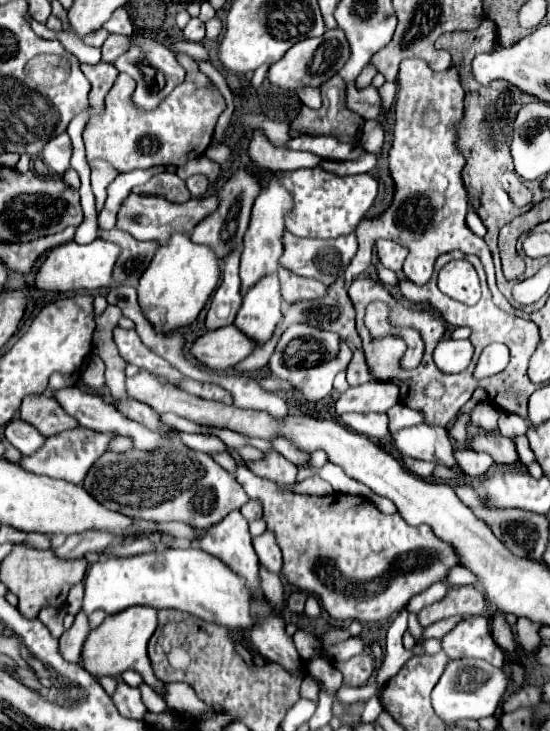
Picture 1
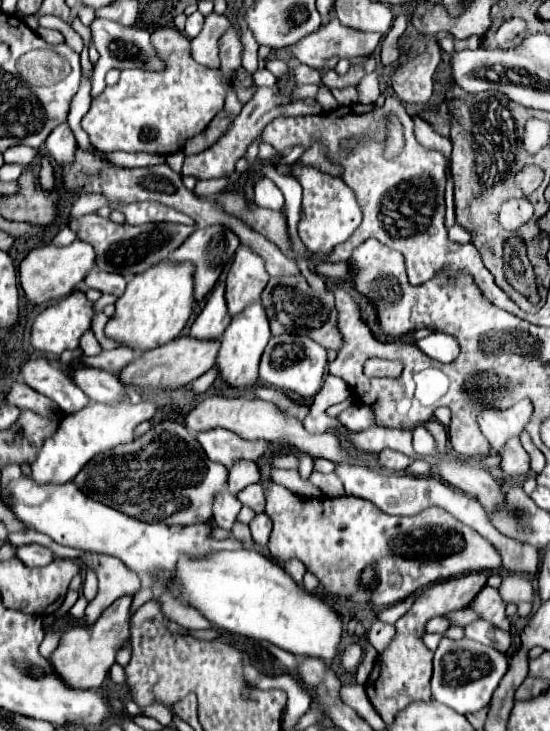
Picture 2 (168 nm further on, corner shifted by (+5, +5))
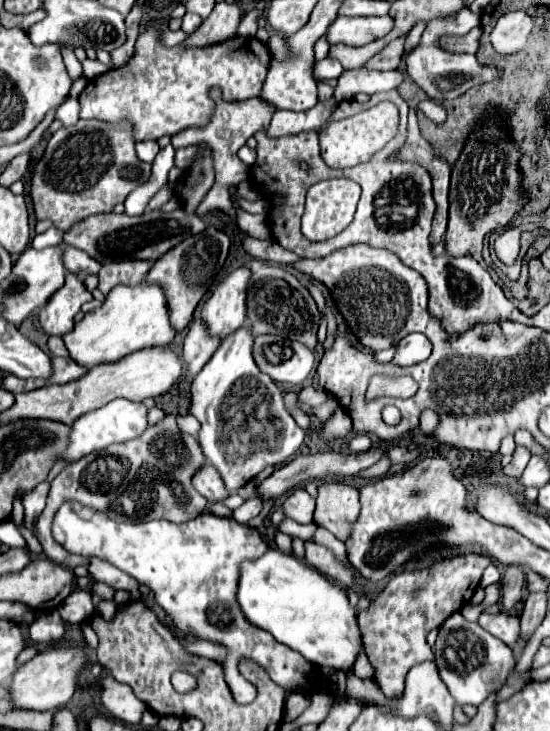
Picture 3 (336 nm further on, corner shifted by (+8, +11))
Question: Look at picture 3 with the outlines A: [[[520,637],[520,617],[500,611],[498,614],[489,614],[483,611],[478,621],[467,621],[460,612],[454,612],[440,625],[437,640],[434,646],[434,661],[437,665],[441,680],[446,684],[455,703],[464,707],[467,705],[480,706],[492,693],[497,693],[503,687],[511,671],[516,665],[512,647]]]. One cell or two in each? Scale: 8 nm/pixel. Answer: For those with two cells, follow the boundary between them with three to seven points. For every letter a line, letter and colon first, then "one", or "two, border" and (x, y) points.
A: two, border (478, 621), (480, 625), (511, 647)

